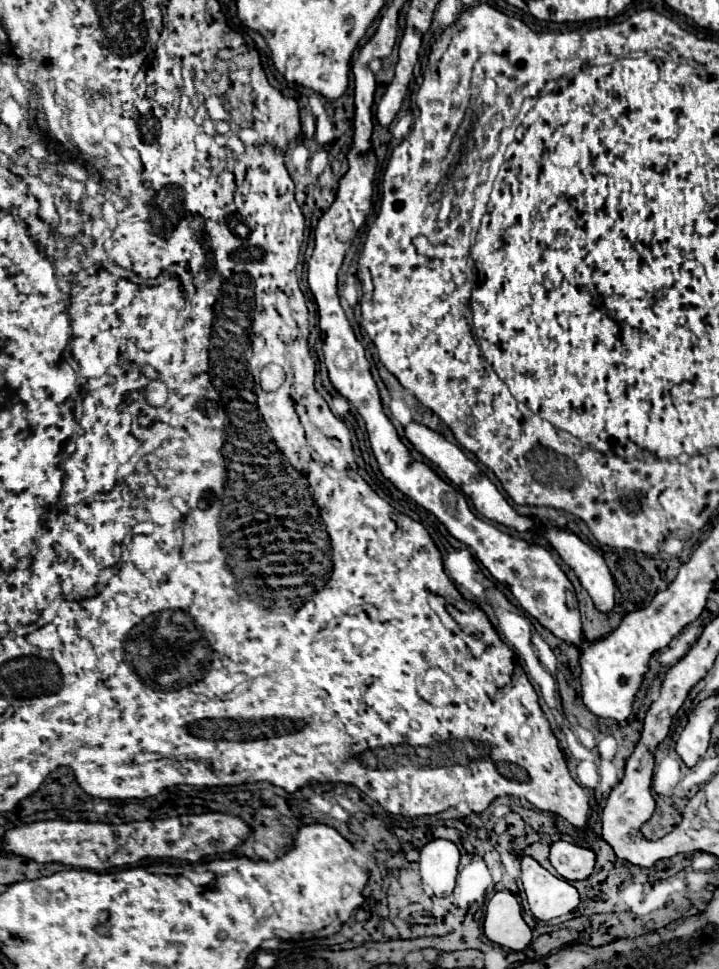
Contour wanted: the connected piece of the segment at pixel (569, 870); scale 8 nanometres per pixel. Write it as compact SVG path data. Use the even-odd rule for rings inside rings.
M553 842L549 860L559 876L565 880L585 880L593 872L595 866L595 852L583 846L575 846L569 842ZM587 864L587 866L579 866Z

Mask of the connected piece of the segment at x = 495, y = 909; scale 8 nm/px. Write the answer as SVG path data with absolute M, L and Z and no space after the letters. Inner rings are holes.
M497 892L485 910L483 922L485 936L509 950L525 950L531 942L531 928L521 916L521 906L511 892Z

